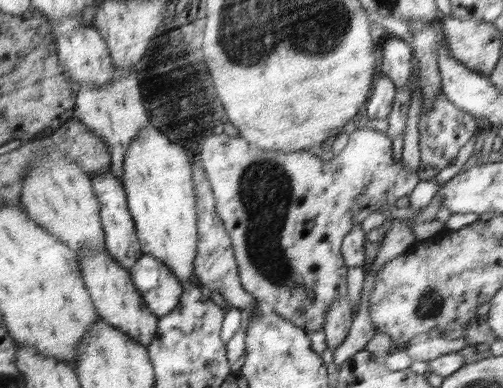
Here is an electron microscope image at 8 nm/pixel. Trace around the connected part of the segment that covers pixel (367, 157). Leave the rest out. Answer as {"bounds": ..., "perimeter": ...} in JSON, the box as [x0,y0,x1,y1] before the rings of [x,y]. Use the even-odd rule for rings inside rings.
{"bounds":[200,125,420,334],"perimeter":[[[370,125],[352,131],[349,136],[349,141],[346,147],[339,155],[330,161],[322,161],[320,155],[314,155],[312,150],[302,150],[291,153],[281,153],[273,150],[259,149],[255,144],[250,144],[245,141],[240,135],[232,137],[222,133],[221,135],[210,135],[204,139],[204,145],[201,147],[200,157],[204,164],[203,169],[206,178],[212,186],[213,195],[216,201],[215,209],[225,230],[230,235],[231,244],[234,250],[234,257],[239,268],[239,281],[242,288],[252,294],[254,299],[264,307],[272,309],[272,311],[280,314],[282,318],[292,322],[294,325],[302,328],[307,334],[316,333],[324,327],[326,314],[332,301],[340,299],[340,297],[348,296],[348,267],[345,265],[343,255],[341,253],[342,240],[344,236],[350,232],[354,226],[362,225],[362,222],[368,215],[375,213],[378,209],[385,207],[394,207],[398,199],[408,196],[420,182],[419,175],[416,170],[409,170],[404,167],[404,163],[396,163],[393,157],[393,141],[387,137],[382,131],[375,131]]]}

